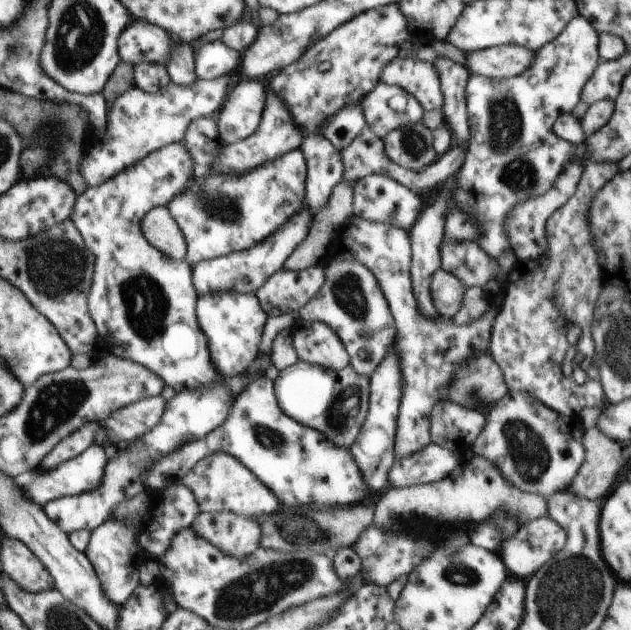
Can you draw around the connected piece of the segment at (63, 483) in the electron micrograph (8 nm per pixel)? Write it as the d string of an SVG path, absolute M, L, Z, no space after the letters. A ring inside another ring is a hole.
M98 445L89 446L84 453L79 454L76 458L67 460L54 468L43 468L38 472L34 471L36 476L29 485L24 485L25 493L32 498L32 502L38 502L40 506L45 506L48 502L66 495L81 495L96 490L102 481L105 481L105 468L109 462L109 453Z

